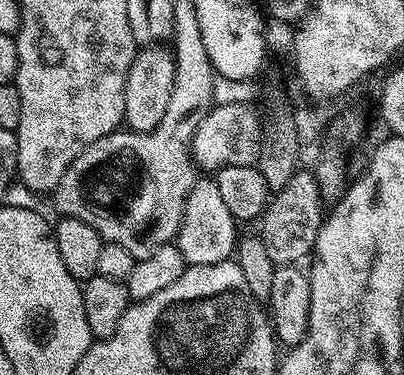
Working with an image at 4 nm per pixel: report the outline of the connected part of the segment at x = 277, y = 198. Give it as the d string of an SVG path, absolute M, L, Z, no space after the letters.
M297 169L288 180L286 186L276 192L261 215L258 233L266 244L267 255L277 266L299 265L311 255L315 249L317 232L323 225L324 200L320 197L320 189L313 171Z

